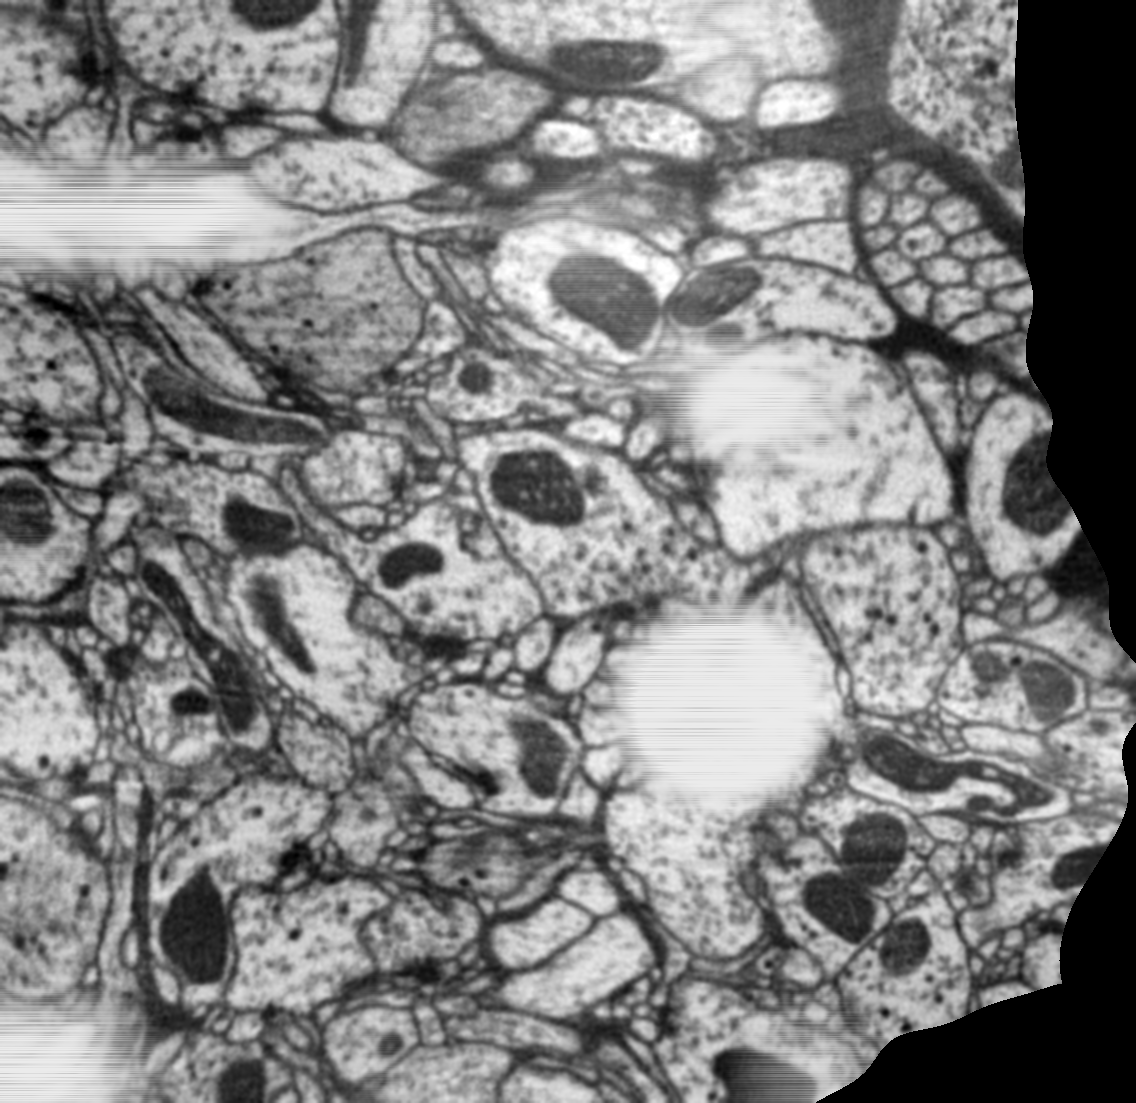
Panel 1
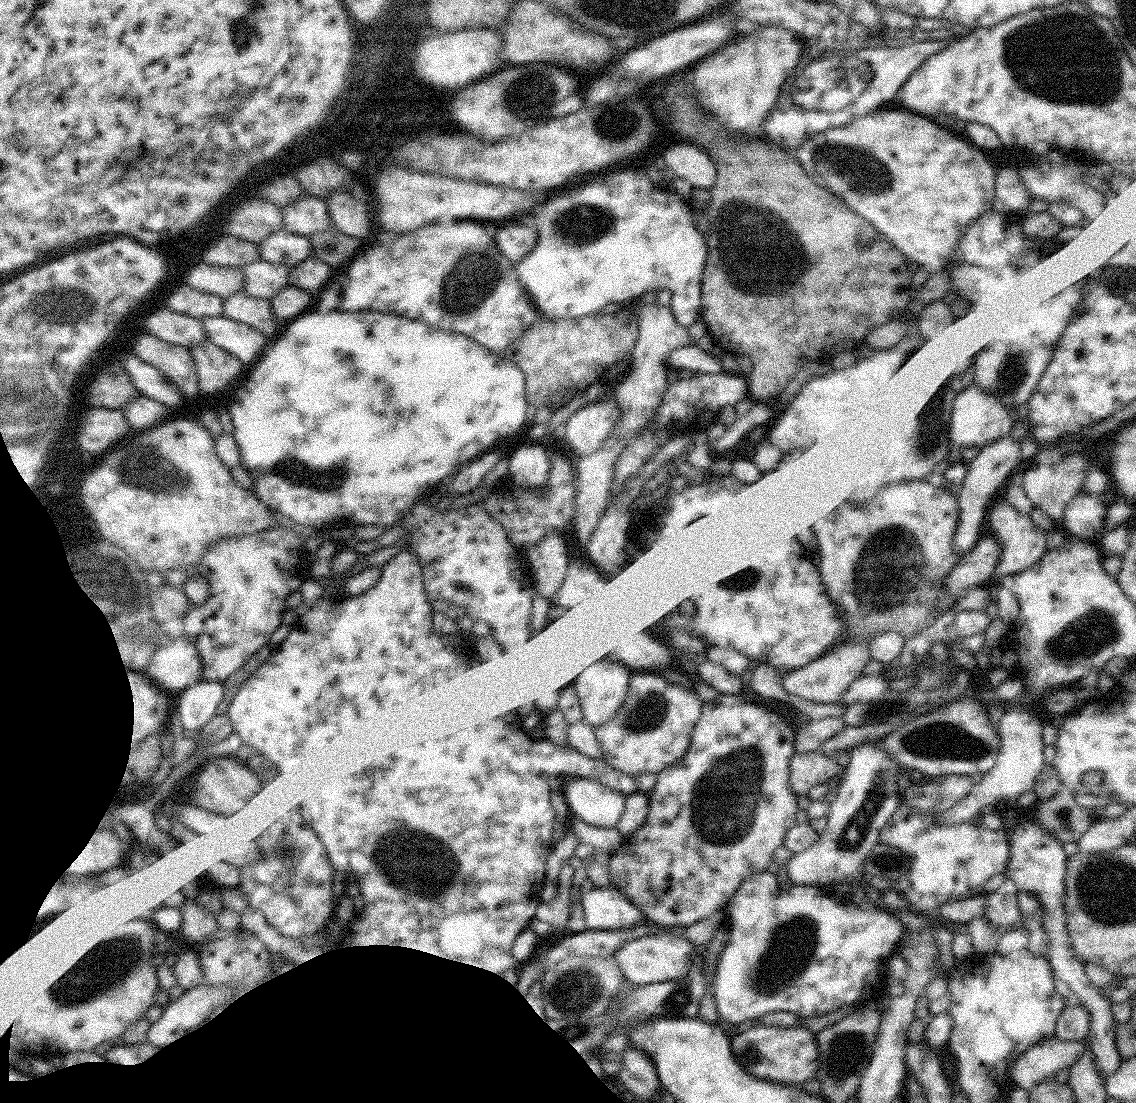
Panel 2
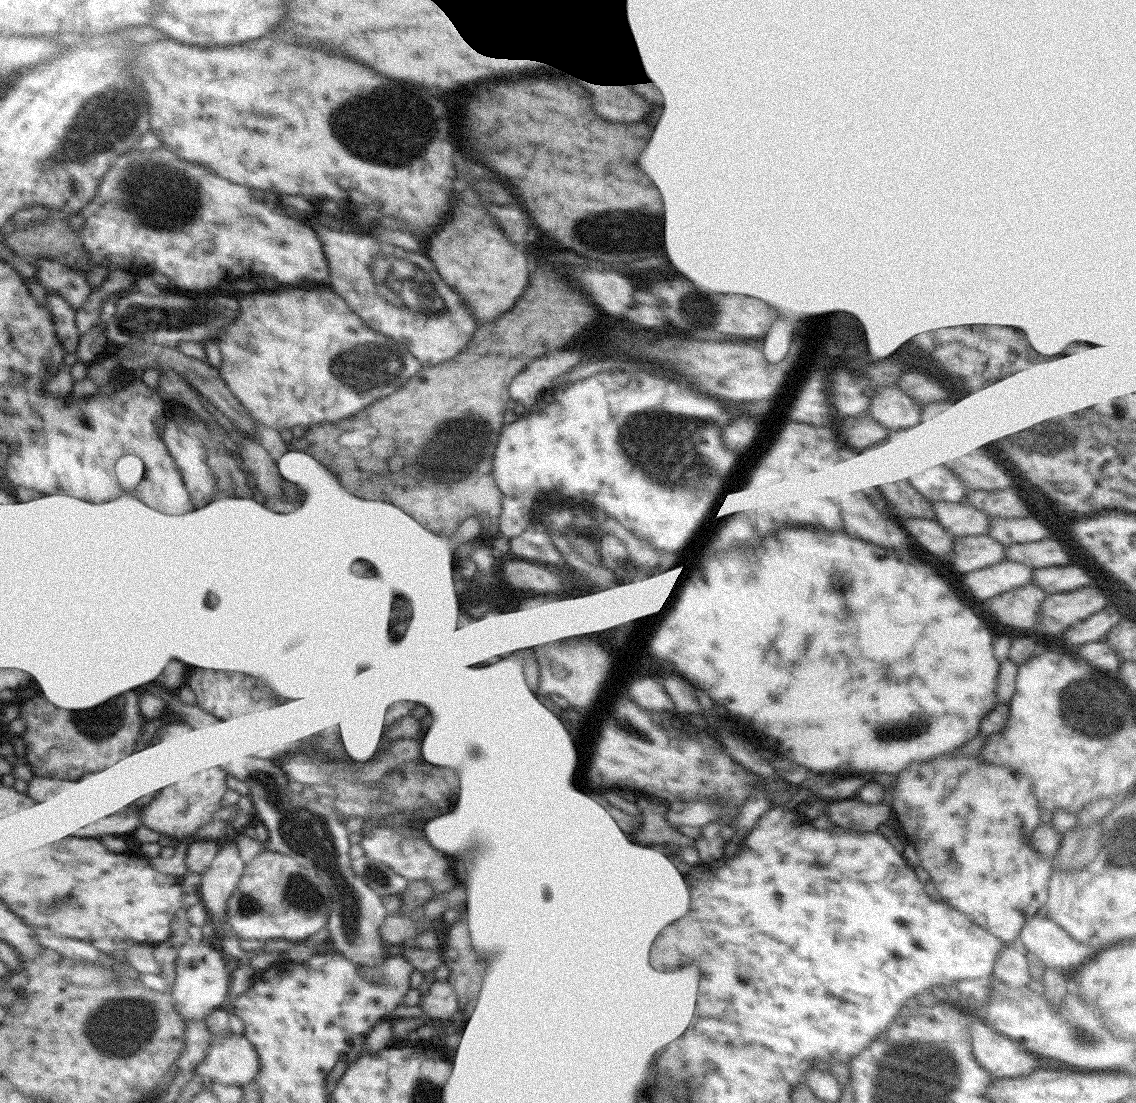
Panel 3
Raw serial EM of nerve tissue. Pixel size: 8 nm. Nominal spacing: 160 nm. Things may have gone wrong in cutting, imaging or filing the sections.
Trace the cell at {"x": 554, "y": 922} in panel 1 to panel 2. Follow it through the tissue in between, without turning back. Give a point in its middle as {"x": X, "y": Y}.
{"x": 663, "y": 957}

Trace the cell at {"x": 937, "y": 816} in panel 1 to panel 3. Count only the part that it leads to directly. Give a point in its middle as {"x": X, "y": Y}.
{"x": 998, "y": 1057}

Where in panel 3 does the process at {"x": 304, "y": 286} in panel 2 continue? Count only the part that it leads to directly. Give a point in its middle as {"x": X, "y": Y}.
{"x": 902, "y": 499}

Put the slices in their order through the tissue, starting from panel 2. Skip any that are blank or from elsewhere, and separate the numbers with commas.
2, 3, 1

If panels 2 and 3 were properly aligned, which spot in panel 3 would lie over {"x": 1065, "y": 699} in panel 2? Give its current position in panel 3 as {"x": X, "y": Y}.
{"x": 186, "y": 863}

